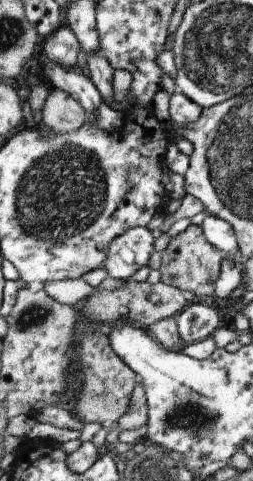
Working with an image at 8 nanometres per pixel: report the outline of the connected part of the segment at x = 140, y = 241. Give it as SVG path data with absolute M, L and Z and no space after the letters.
M143 226L134 227L114 239L103 269L115 279L132 279L138 269L150 263L154 252L152 231Z

